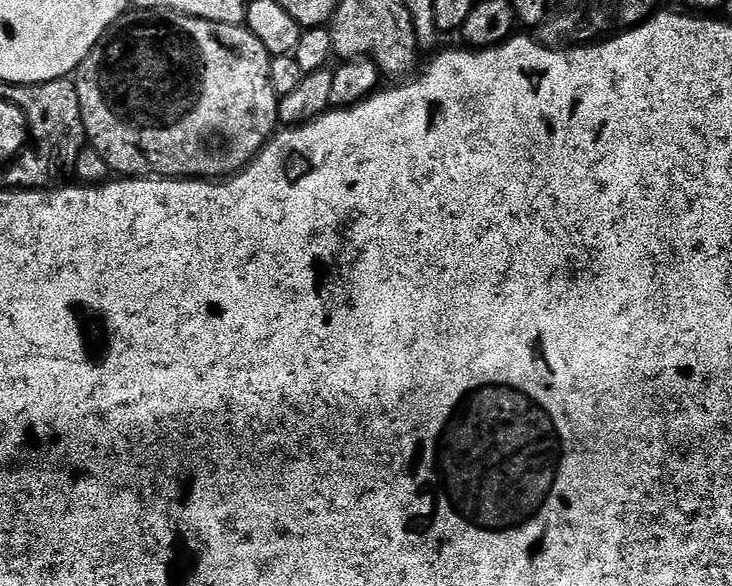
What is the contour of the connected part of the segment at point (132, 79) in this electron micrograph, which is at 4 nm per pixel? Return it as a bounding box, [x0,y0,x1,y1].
[74,10,280,178]

